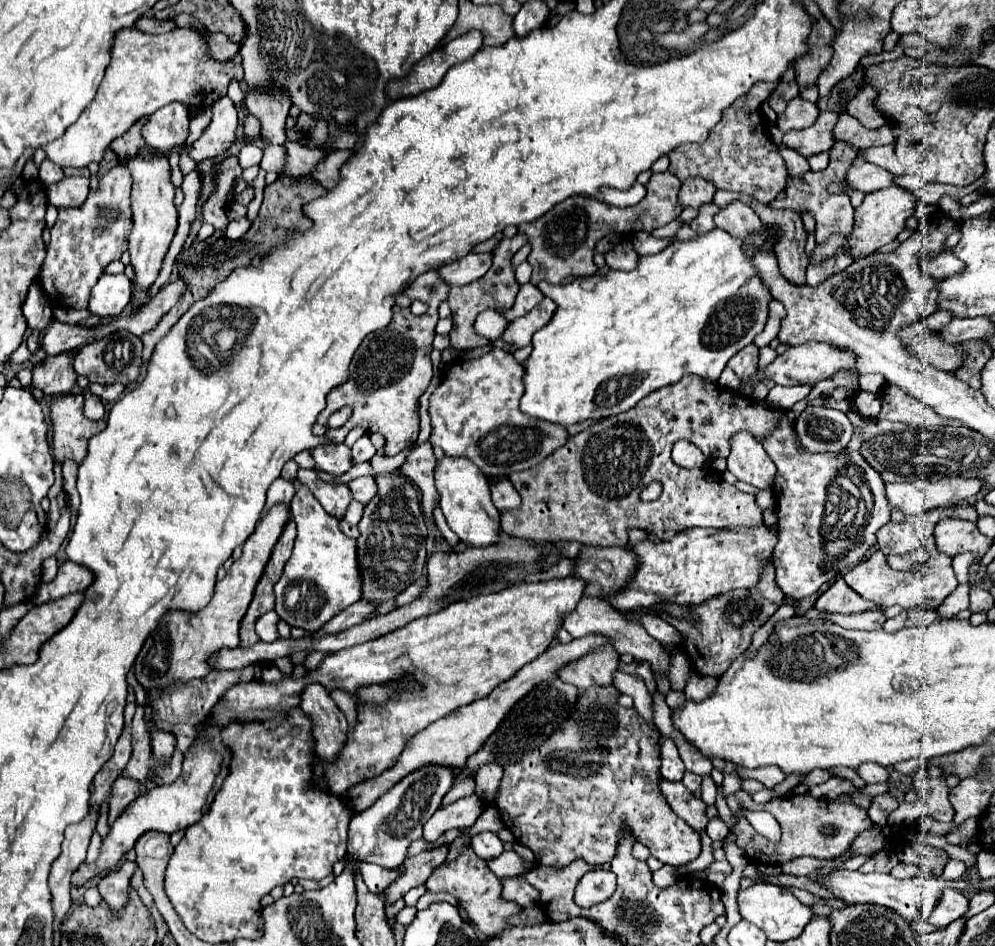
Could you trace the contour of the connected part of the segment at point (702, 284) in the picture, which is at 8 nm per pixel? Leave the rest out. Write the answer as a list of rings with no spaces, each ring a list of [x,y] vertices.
[[[771,226],[743,240],[733,238],[721,228],[713,228],[687,242],[673,240],[657,254],[639,256],[639,264],[631,272],[609,270],[605,276],[577,278],[567,286],[539,282],[541,292],[557,302],[557,310],[551,322],[533,336],[533,352],[523,364],[525,394],[521,398],[521,412],[569,426],[589,418],[607,418],[625,412],[647,394],[671,386],[689,374],[707,380],[719,378],[729,358],[753,344],[755,336],[765,328],[773,296],[765,282],[757,278],[753,256],[767,240],[775,238],[777,228]]]

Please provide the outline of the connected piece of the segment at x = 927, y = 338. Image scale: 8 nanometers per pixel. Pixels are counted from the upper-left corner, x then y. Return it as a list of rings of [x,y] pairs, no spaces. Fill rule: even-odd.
[[[921,320],[901,326],[899,338],[913,356],[935,362],[935,366],[941,370],[955,370],[963,362],[961,350],[957,350],[953,344],[943,342],[941,336],[931,332]]]

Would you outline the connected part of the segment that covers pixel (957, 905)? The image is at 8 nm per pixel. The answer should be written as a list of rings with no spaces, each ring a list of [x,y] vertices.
[[[945,890],[945,894],[941,896],[941,902],[931,912],[929,922],[935,928],[945,928],[953,920],[963,918],[967,914],[967,910],[969,910],[969,898],[967,896],[963,896],[957,890]]]

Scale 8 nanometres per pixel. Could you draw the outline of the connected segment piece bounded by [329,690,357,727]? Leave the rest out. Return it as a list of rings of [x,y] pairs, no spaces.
[[[334,690],[329,694],[338,708],[344,713],[349,727],[355,726],[355,722],[357,722],[357,712],[355,710],[354,700],[351,696],[343,692],[343,690]]]

